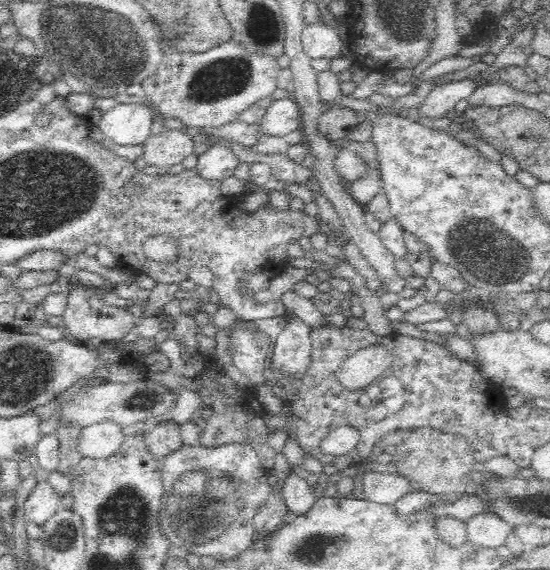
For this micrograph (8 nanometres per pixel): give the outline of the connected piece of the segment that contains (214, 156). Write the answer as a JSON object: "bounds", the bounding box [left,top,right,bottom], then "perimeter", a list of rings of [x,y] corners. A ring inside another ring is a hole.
{"bounds":[192,144,239,180],"perimeter":[[[212,144],[208,150],[197,155],[197,162],[192,170],[205,180],[223,180],[233,175],[238,164],[239,160],[231,149],[222,144]]]}

